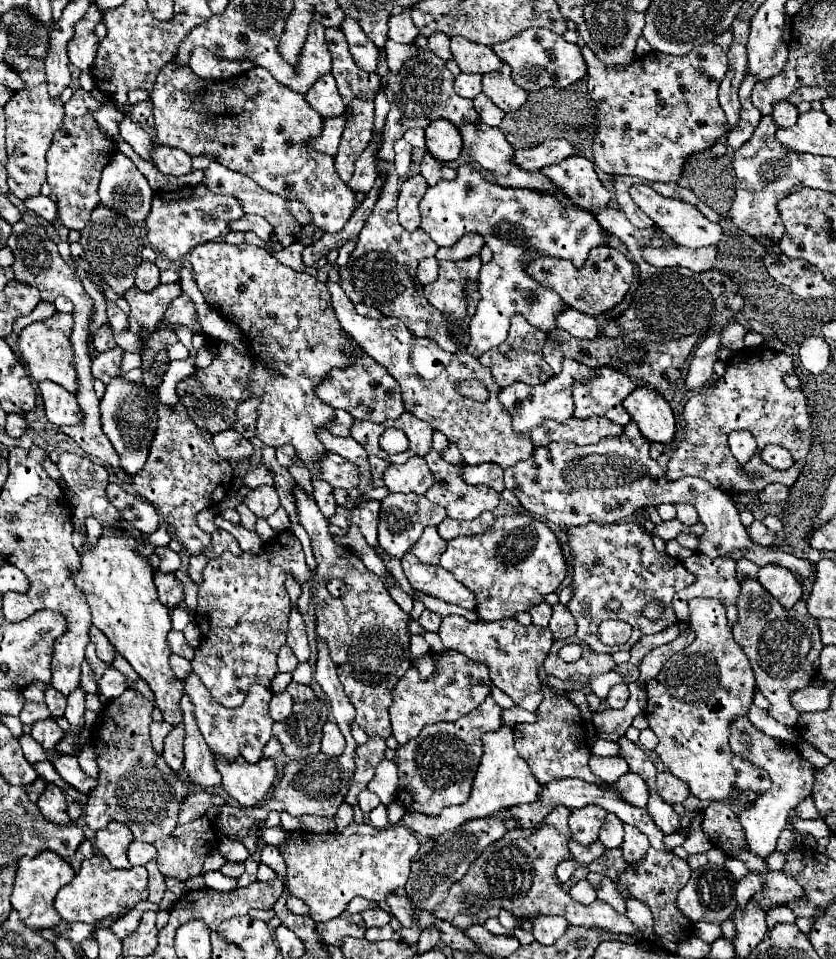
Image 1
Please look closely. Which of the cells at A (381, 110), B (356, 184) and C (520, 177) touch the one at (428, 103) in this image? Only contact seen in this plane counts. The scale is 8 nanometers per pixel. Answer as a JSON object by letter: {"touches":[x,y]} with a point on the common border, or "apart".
{"A":{"touches":[388,111]},"B":{"touches":[378,147]},"C":{"touches":[468,121]}}

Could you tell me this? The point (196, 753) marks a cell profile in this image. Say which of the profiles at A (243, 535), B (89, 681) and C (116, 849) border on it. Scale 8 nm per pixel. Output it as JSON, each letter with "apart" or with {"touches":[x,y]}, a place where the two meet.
{"A":"apart","B":"apart","C":"apart"}

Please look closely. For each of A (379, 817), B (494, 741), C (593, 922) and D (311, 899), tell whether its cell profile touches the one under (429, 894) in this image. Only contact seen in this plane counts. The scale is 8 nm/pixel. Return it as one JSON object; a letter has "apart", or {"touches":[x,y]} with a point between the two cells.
{"A":"apart","B":{"touches":[464,822]},"C":{"touches":[464,873]},"D":{"touches":[409,873]}}

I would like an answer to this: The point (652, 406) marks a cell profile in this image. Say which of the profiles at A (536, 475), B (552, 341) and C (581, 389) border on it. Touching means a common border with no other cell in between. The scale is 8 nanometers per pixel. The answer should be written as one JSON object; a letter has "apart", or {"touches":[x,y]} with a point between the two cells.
{"A":{"touches":[640,431]},"B":{"touches":[649,387]},"C":{"touches":[624,407]}}

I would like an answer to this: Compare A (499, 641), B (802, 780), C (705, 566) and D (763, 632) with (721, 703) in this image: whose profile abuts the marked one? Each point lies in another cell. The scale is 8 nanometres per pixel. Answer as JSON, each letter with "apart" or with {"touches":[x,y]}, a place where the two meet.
{"A":"apart","B":{"touches":[747,760]},"C":{"touches":[709,597]},"D":{"touches":[745,655]}}

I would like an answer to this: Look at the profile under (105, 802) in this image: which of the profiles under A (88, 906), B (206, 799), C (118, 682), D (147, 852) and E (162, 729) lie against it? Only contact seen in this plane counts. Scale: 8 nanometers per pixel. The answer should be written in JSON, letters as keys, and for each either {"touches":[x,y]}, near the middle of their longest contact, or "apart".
{"A":"apart","B":{"touches":[182,804]},"C":{"touches":[118,696]},"D":{"touches":[143,842]},"E":{"touches":[151,741]}}

